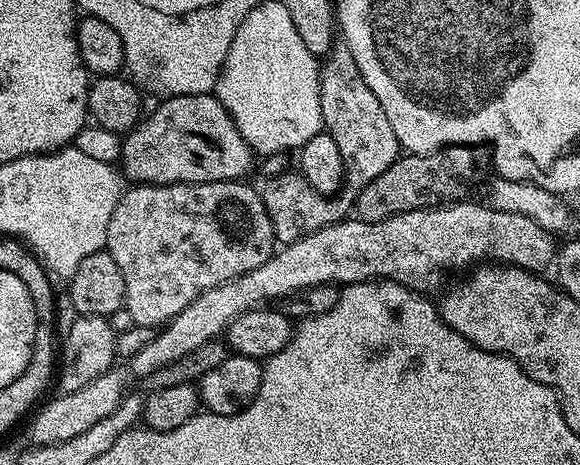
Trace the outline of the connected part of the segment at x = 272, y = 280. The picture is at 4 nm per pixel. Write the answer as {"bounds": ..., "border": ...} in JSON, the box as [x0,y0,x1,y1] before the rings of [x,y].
{"bounds":[27,202,557,446],"border":[[[479,202],[479,204],[467,203],[445,203],[438,207],[413,209],[373,223],[348,218],[323,227],[319,231],[314,231],[313,234],[309,234],[295,243],[280,247],[257,270],[250,271],[249,274],[239,275],[237,278],[207,290],[195,298],[193,302],[185,306],[184,310],[181,310],[179,315],[168,321],[159,333],[156,333],[153,342],[149,342],[149,346],[145,346],[145,350],[133,354],[133,358],[116,363],[108,372],[101,374],[101,378],[93,378],[93,382],[89,382],[89,386],[81,386],[81,390],[56,395],[56,400],[48,399],[30,417],[30,420],[32,419],[31,429],[27,432],[28,438],[31,439],[30,443],[35,446],[56,444],[57,442],[65,442],[69,438],[77,438],[77,434],[85,434],[85,430],[89,430],[89,426],[101,422],[101,418],[109,418],[109,414],[113,414],[113,410],[117,410],[123,397],[132,391],[131,383],[134,380],[135,383],[142,382],[146,376],[153,374],[153,370],[161,370],[161,366],[168,365],[169,362],[176,361],[182,355],[189,354],[190,350],[220,337],[226,327],[241,314],[283,299],[301,289],[308,289],[309,286],[323,284],[346,286],[365,280],[391,280],[394,284],[410,288],[412,292],[432,294],[431,292],[435,291],[438,293],[448,283],[447,272],[459,272],[462,268],[471,270],[484,262],[510,264],[512,268],[523,268],[527,272],[536,274],[542,273],[544,271],[542,268],[547,268],[550,264],[552,267],[557,256],[556,237],[552,233],[541,230],[541,226],[537,226],[537,222],[533,222],[529,218],[521,218],[521,214],[505,214],[501,210],[488,208],[483,202]]]}

